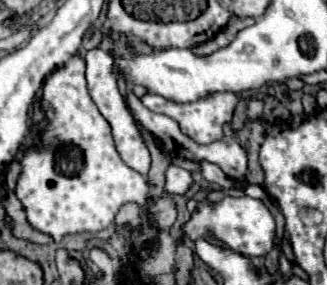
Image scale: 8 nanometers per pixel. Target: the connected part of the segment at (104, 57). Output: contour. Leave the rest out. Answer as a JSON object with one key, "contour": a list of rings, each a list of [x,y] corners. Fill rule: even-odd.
{"contour":[[[92,48],[84,54],[84,60],[86,60],[86,82],[88,82],[88,92],[96,104],[96,108],[100,110],[100,114],[106,118],[106,122],[110,124],[112,128],[112,136],[114,136],[114,144],[116,144],[116,150],[120,154],[120,158],[124,160],[126,166],[130,166],[132,170],[140,172],[142,176],[148,174],[148,168],[150,168],[150,152],[142,140],[142,134],[138,132],[130,112],[126,110],[126,104],[124,104],[124,98],[118,90],[118,84],[116,84],[116,76],[112,74],[112,56],[100,48]]]}

